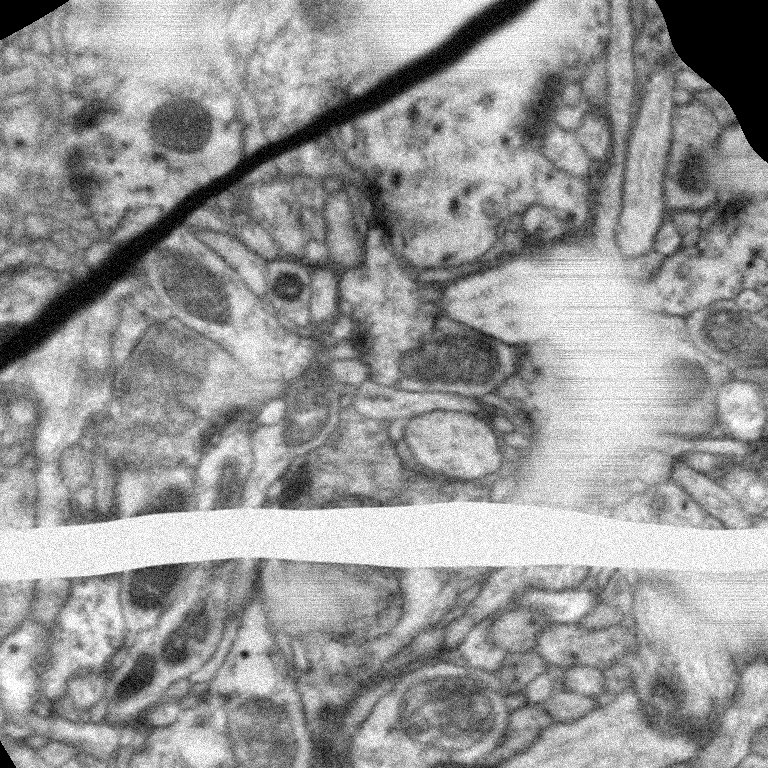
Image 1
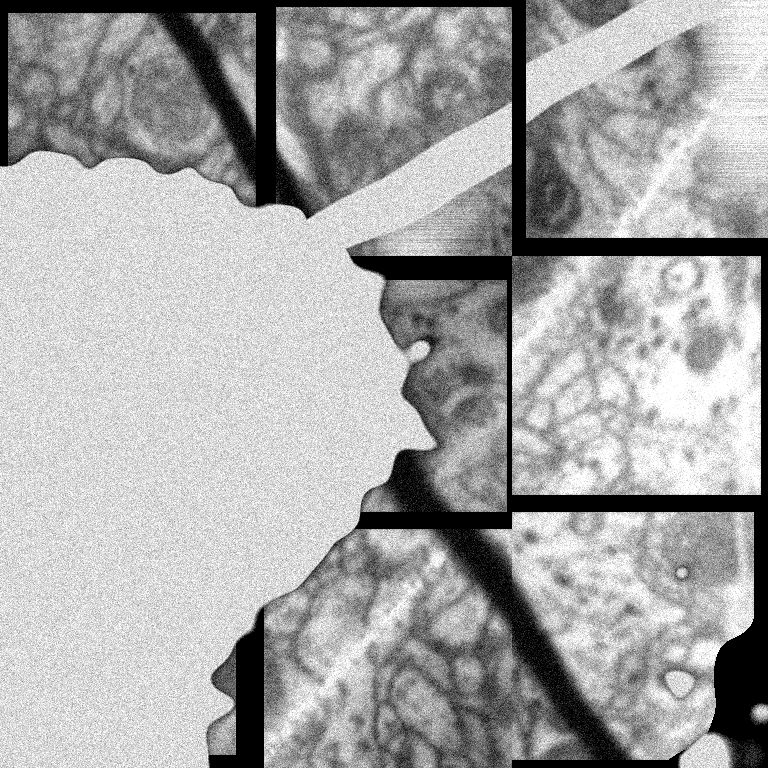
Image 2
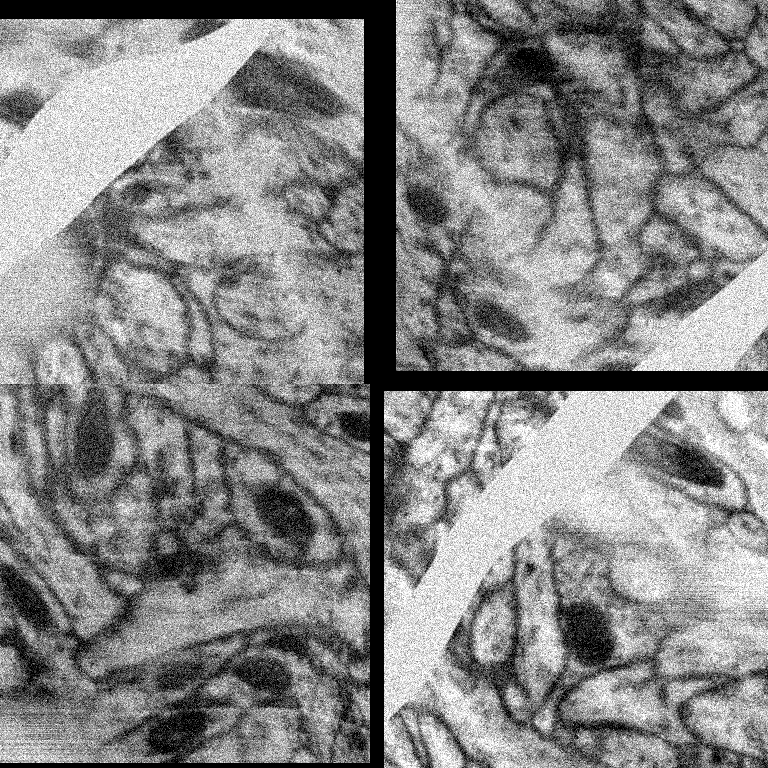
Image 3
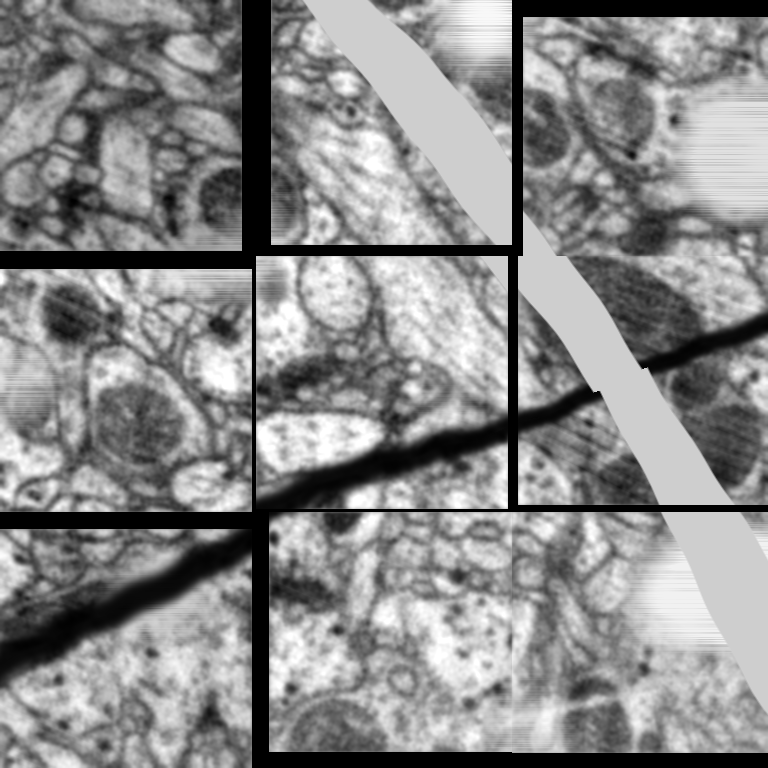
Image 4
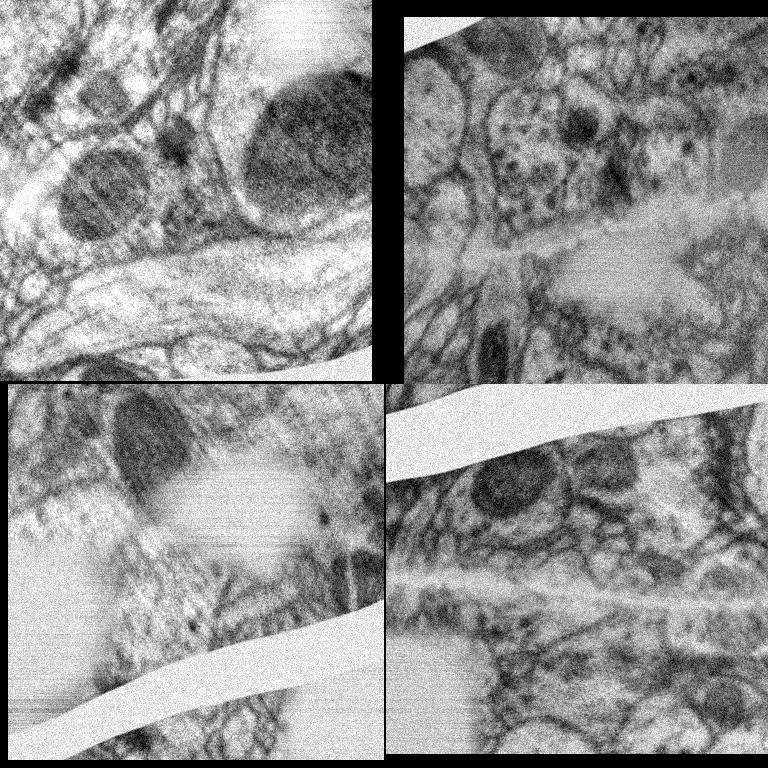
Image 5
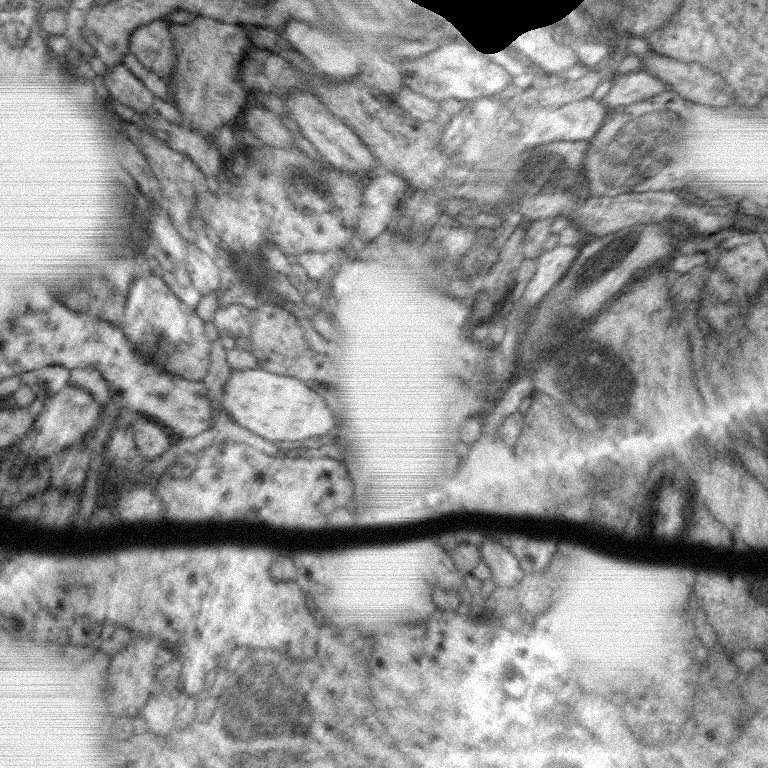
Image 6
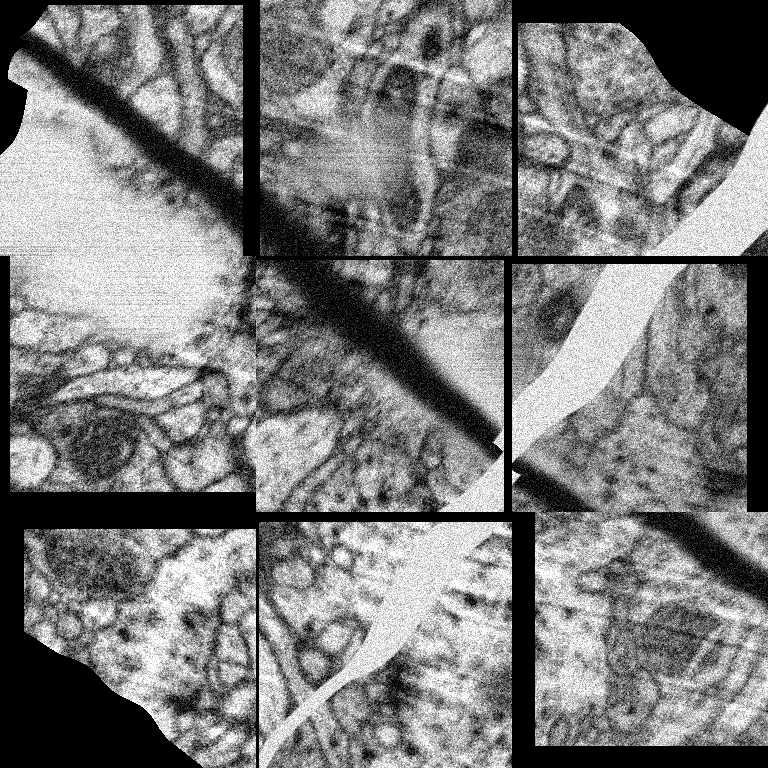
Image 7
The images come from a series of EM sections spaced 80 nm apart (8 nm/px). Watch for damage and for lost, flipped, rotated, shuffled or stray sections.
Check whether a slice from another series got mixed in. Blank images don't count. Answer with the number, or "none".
3

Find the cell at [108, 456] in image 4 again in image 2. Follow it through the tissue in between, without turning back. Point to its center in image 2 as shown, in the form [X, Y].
[327, 640]

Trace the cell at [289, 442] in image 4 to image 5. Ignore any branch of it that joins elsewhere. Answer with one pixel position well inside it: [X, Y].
[430, 117]

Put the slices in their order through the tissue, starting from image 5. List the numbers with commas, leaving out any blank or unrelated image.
5, 4, 6, 2, 7, 1

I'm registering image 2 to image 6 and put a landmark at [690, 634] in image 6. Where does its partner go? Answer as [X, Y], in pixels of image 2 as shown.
[678, 119]

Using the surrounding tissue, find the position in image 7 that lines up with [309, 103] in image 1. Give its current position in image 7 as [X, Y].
[656, 552]

